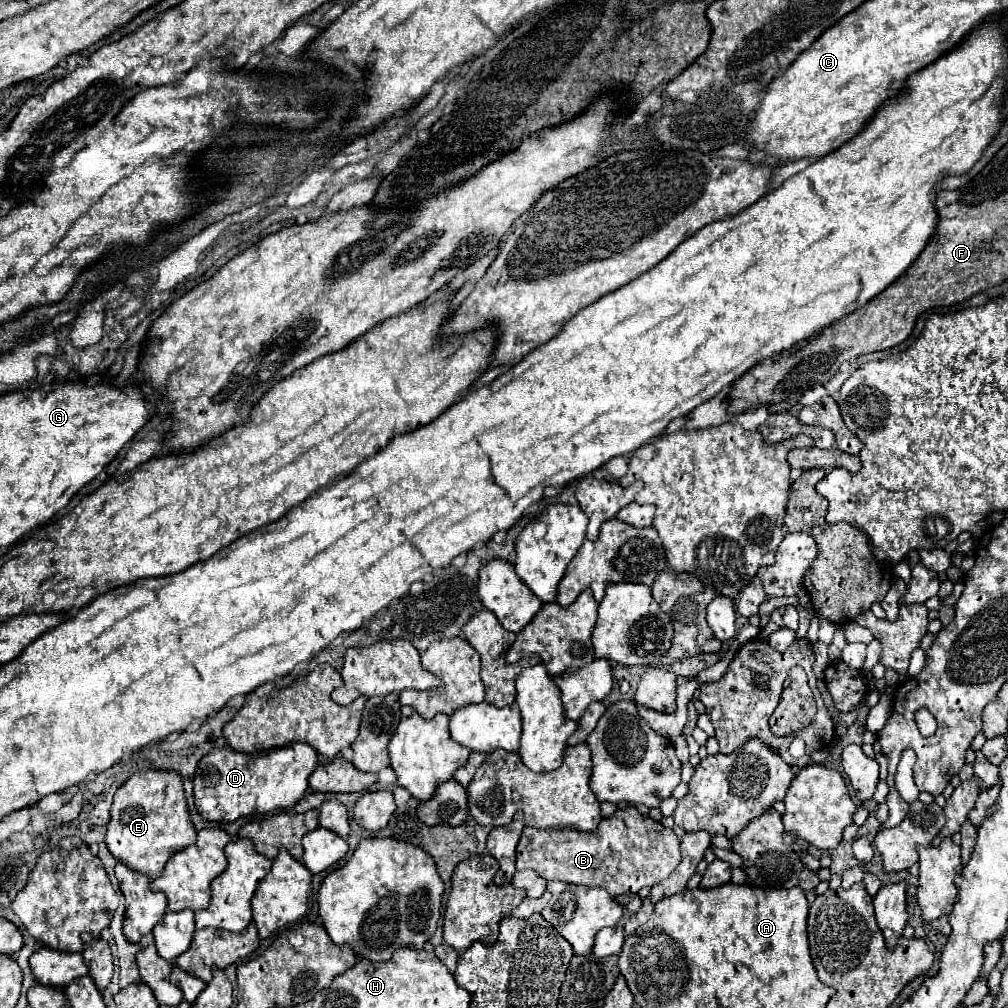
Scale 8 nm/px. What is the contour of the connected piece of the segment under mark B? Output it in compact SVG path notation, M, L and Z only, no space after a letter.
M633 806L627 810L617 810L613 816L603 818L595 832L579 832L579 830L539 830L539 828L523 828L519 846L517 846L517 870L535 870L545 880L563 880L569 884L589 886L589 888L605 888L611 896L619 894L637 894L643 886L653 886L665 880L681 862L679 854L679 838L671 828L665 828L661 822L655 822L649 816L641 816Z

